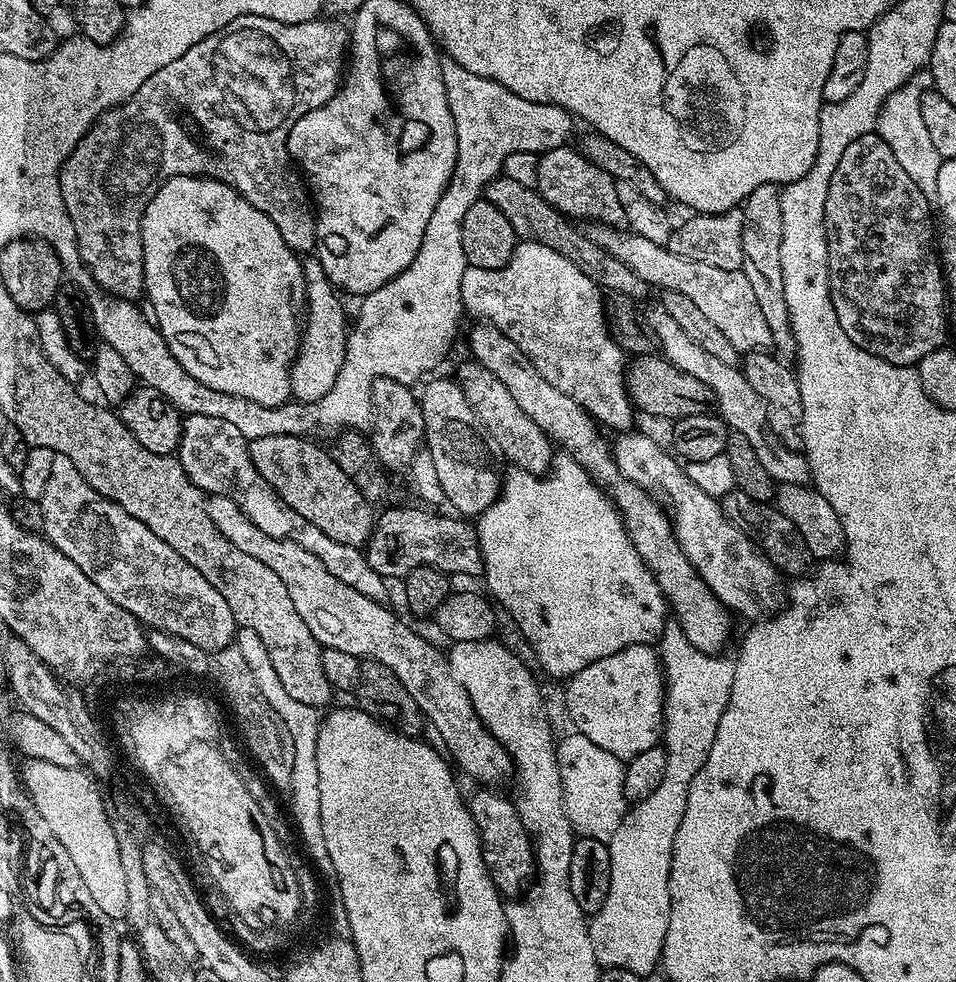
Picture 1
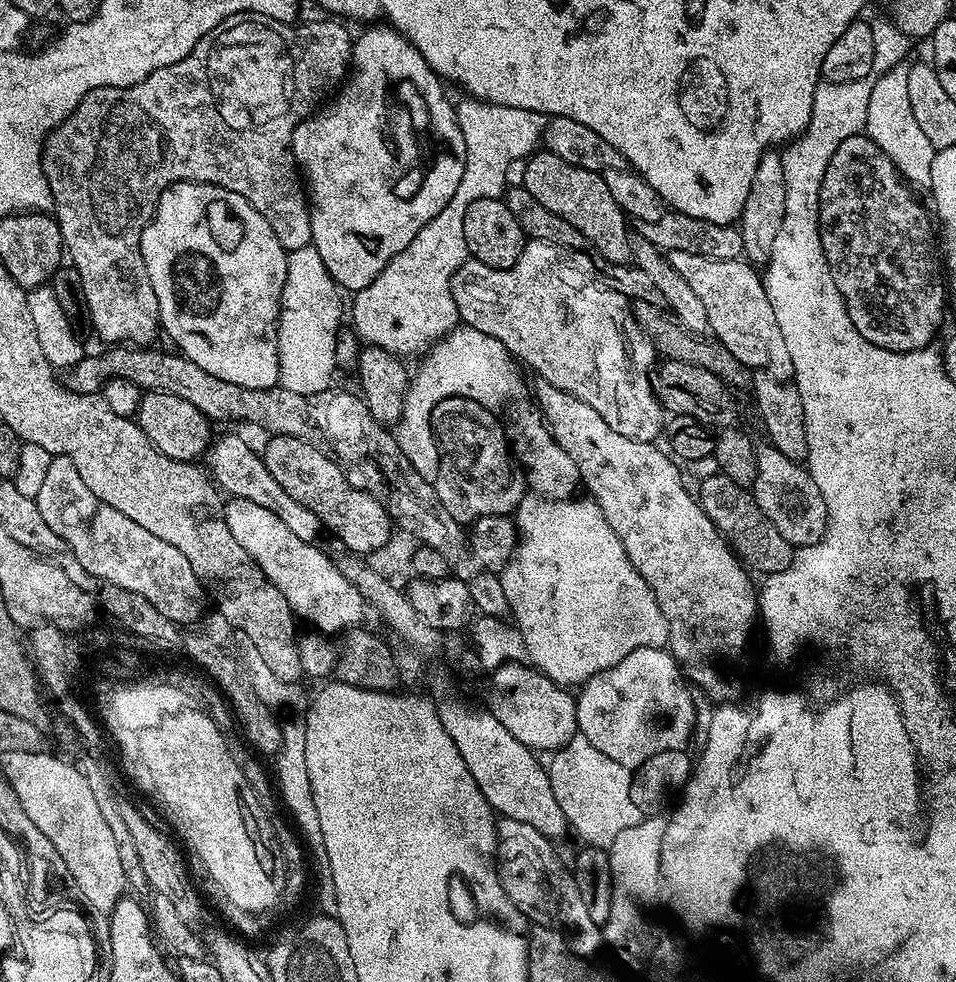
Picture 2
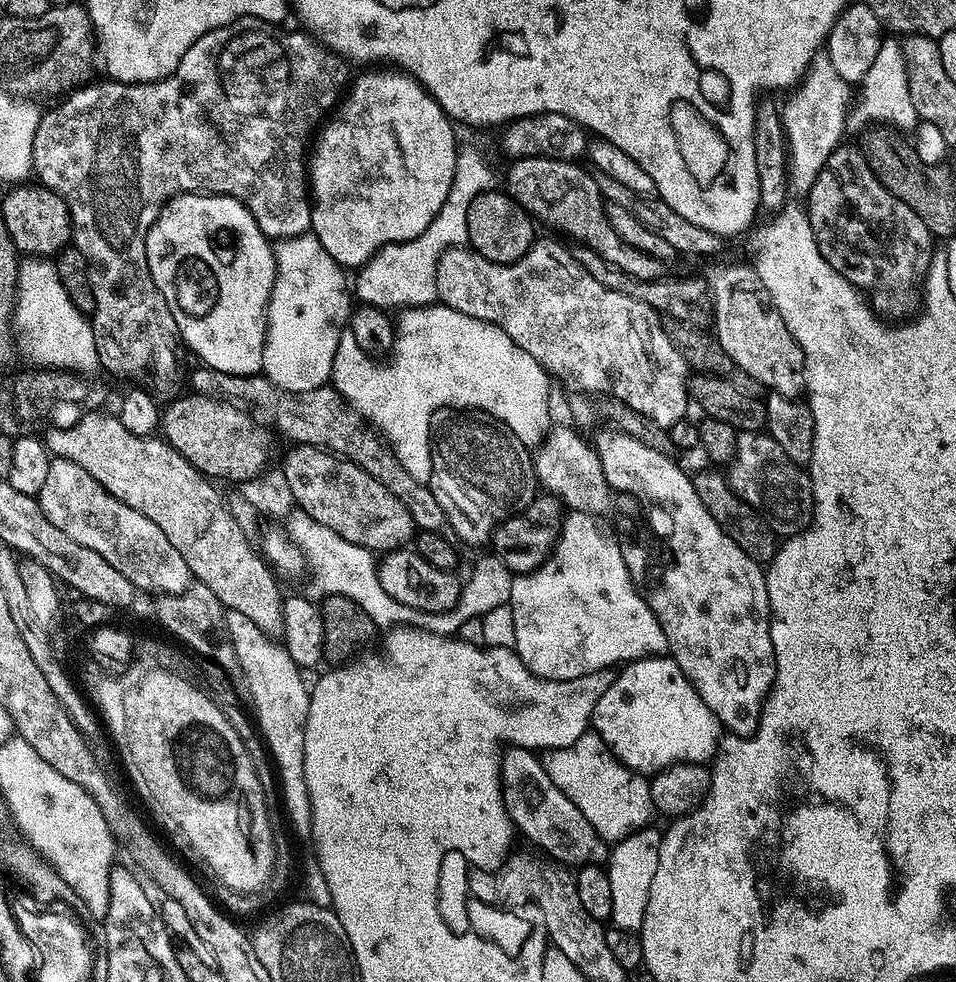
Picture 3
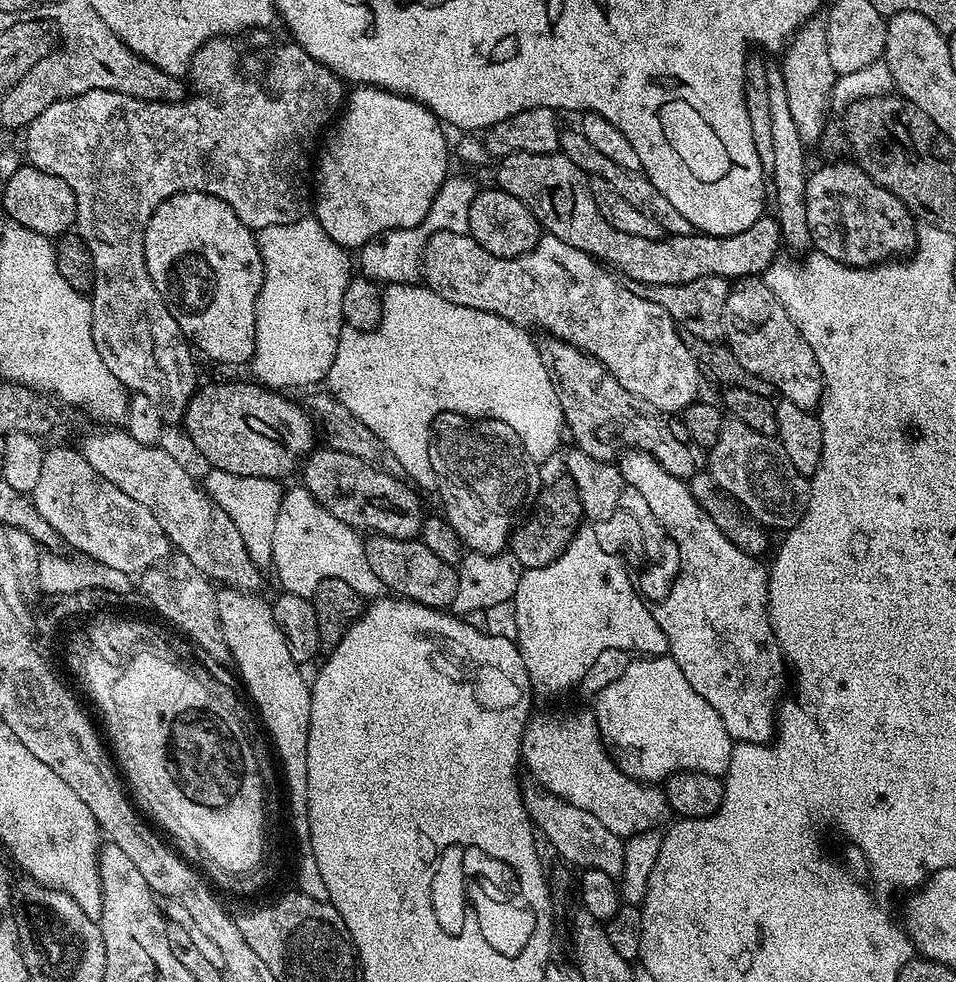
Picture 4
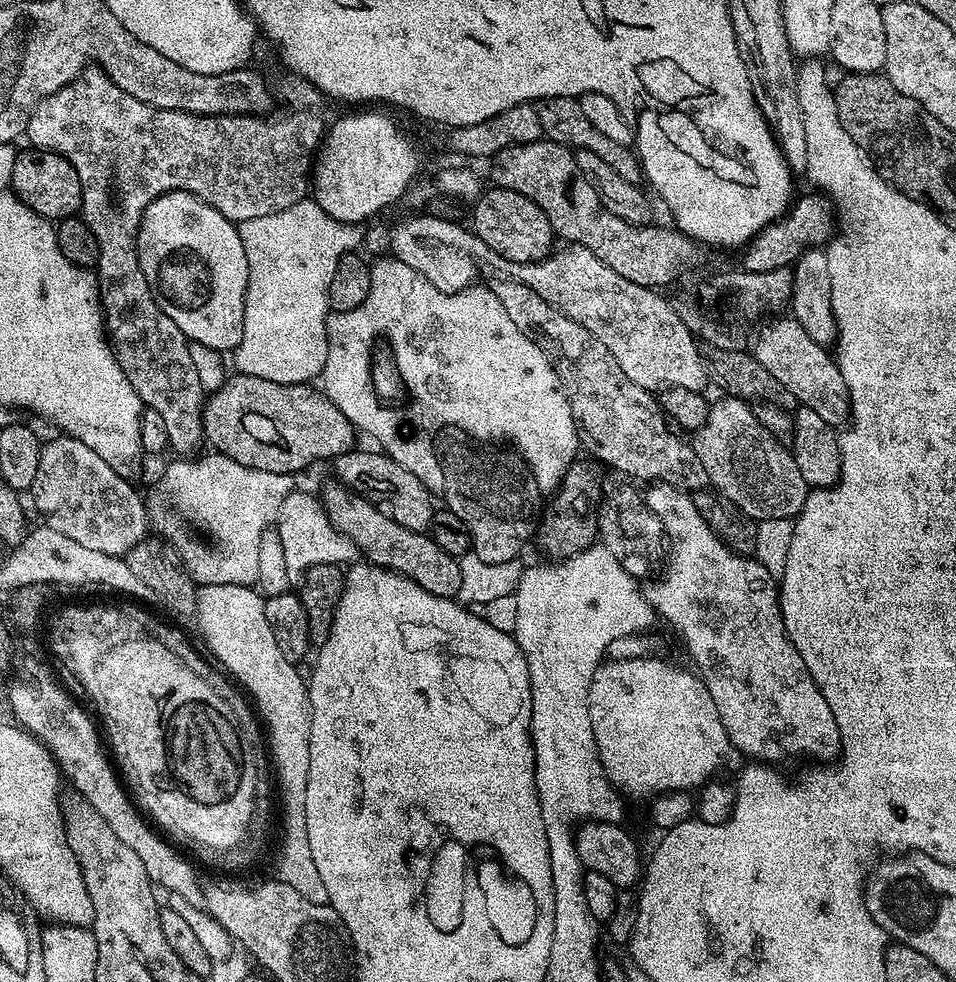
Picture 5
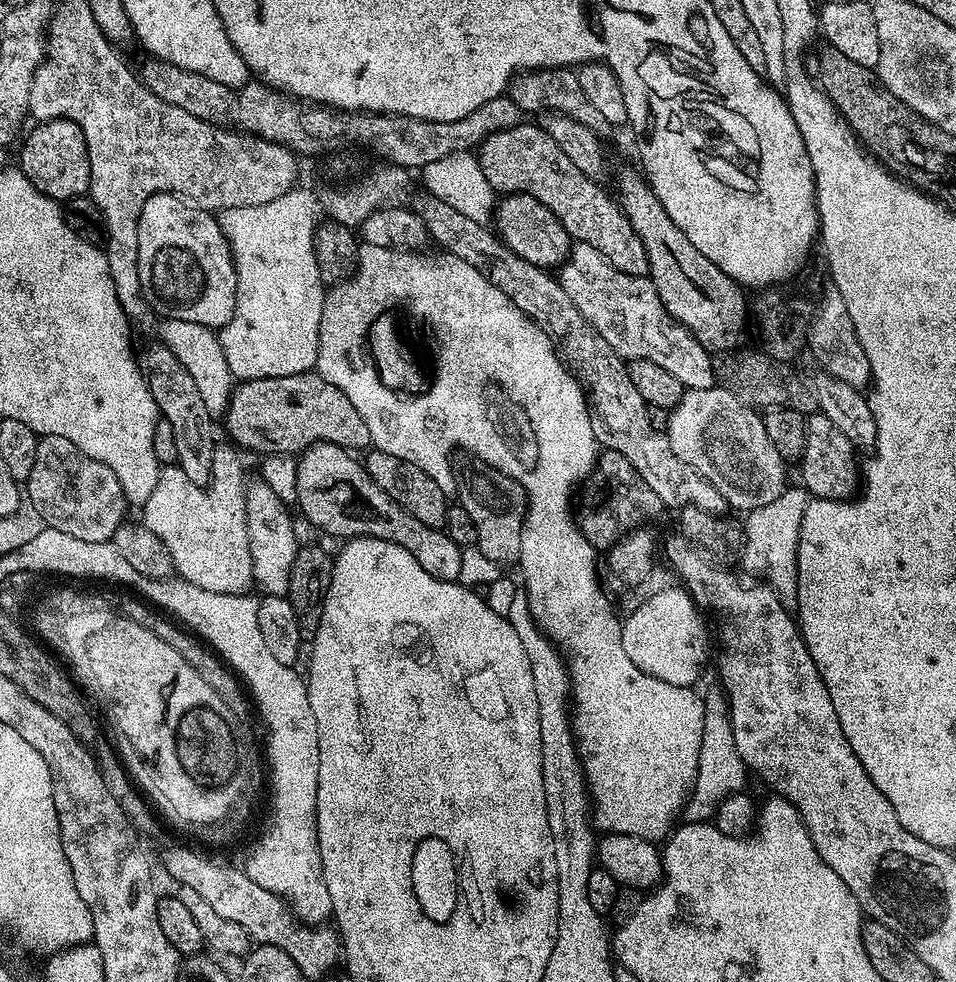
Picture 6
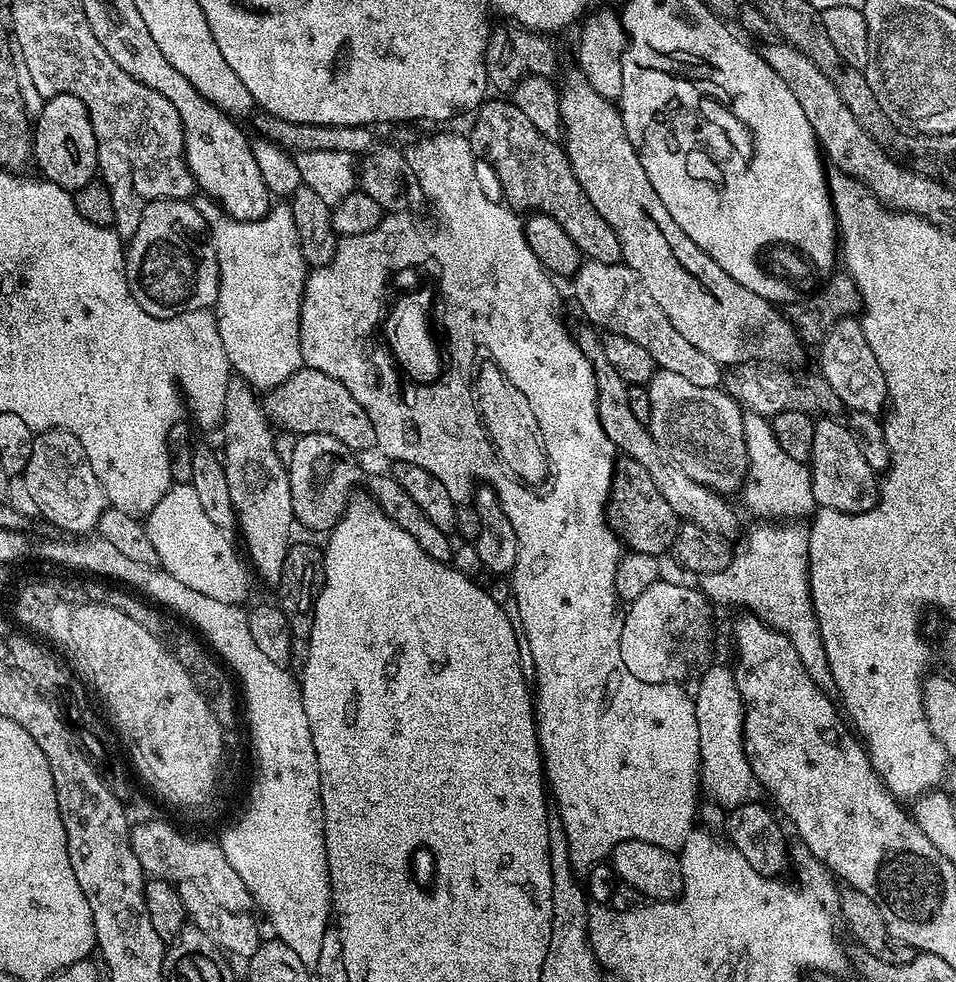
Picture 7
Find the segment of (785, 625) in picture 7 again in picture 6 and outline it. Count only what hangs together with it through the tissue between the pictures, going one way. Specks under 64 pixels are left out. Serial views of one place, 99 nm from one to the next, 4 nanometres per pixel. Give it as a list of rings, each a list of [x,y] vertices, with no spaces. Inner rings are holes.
[[[803,486],[787,487],[774,502],[760,506],[747,513],[743,521],[744,550],[743,571],[769,584],[780,595],[785,606],[796,604],[798,590],[798,538],[802,530],[802,518],[806,516],[806,506],[810,499],[808,489]]]

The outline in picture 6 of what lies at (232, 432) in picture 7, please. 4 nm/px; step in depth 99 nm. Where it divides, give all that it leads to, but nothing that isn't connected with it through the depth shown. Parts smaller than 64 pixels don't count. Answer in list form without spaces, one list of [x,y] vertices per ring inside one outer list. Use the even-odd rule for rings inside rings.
[[[263,479],[247,485],[246,534],[250,538],[252,555],[252,582],[261,588],[264,596],[287,596],[290,590],[290,566],[298,547],[293,526],[294,516],[288,513],[289,505]]]

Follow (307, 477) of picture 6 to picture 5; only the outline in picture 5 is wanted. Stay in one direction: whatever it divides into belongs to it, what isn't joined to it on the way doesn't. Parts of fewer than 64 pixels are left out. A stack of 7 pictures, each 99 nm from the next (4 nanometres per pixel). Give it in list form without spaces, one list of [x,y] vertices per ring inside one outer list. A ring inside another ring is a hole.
[[[339,482],[331,483],[325,486],[324,496],[322,495],[325,513],[338,531],[348,536],[363,555],[364,552],[368,555],[365,557],[371,563],[378,564],[381,568],[391,568],[393,572],[401,572],[406,578],[410,578],[415,584],[422,586],[422,590],[430,590],[430,594],[435,596],[452,598],[457,595],[461,585],[461,571],[457,557],[446,554],[446,550],[442,550],[442,546],[438,546],[432,541],[431,535],[406,530],[406,526],[398,526],[398,522],[394,522],[394,518],[390,518],[383,508],[378,508],[369,500],[365,500],[364,497],[357,496],[352,489],[344,487]]]

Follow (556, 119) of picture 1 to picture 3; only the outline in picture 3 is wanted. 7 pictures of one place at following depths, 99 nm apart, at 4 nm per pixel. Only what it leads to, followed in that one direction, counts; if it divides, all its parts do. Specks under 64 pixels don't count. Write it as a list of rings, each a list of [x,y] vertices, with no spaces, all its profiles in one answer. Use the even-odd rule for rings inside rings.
[[[461,147],[456,153],[456,173],[450,186],[450,194],[438,210],[434,222],[418,234],[418,238],[407,240],[401,244],[387,244],[380,252],[376,252],[371,260],[359,269],[354,276],[354,296],[361,305],[389,310],[405,310],[422,308],[437,303],[438,297],[438,262],[448,248],[458,248],[468,244],[466,230],[466,210],[470,210],[470,202],[478,198],[478,194],[493,191],[496,176],[488,165],[488,160],[476,148]]]

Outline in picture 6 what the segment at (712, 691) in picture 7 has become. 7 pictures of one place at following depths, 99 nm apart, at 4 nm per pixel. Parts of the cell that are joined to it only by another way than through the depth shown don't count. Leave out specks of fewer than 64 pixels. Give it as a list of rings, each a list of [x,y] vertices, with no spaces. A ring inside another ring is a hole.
[[[723,691],[704,692],[704,722],[702,724],[702,746],[698,752],[698,774],[692,787],[688,801],[684,803],[683,823],[703,824],[711,821],[716,814],[716,807],[730,794],[745,791],[744,779],[750,773],[744,767],[738,754],[738,746],[734,746],[734,730],[728,717],[728,698]]]

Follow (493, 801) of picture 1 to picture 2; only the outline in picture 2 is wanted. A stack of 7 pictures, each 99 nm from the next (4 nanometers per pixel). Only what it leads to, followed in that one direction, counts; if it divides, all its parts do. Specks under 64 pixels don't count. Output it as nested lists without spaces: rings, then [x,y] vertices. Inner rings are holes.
[[[500,818],[496,821],[496,867],[500,874],[502,890],[508,894],[508,900],[522,913],[526,919],[536,926],[551,926],[564,933],[568,944],[578,956],[592,958],[602,948],[601,925],[590,918],[590,910],[586,910],[586,902],[582,902],[582,894],[578,894],[578,886],[574,882],[569,865],[560,861],[555,852],[553,841],[548,840],[534,826],[526,826],[526,822],[514,822],[514,818]]]

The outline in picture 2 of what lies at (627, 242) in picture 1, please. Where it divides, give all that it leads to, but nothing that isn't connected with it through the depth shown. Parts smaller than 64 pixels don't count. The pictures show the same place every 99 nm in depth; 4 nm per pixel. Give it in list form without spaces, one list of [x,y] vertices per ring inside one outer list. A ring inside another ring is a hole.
[[[669,252],[667,258],[670,266],[674,266],[674,270],[686,278],[694,294],[702,298],[706,318],[710,318],[711,335],[720,340],[722,346],[726,346],[726,350],[738,358],[738,362],[757,373],[773,376],[775,380],[793,379],[792,355],[790,350],[786,350],[782,330],[778,330],[774,306],[770,306],[761,273],[756,273],[759,271],[747,259],[719,260],[685,252]]]

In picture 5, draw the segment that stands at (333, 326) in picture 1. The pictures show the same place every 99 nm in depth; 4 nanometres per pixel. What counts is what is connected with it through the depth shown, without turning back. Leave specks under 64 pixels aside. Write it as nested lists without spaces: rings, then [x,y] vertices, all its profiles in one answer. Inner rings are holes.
[[[312,198],[294,202],[294,206],[290,206],[286,210],[278,210],[278,214],[265,214],[263,218],[239,221],[238,227],[242,246],[246,246],[246,262],[250,266],[250,274],[248,275],[248,289],[244,303],[242,342],[234,350],[234,357],[236,356],[235,371],[241,376],[266,378],[270,382],[282,382],[283,384],[307,384],[315,381],[315,376],[317,379],[326,366],[326,354],[328,353],[326,326],[330,315],[330,286],[334,282],[334,274],[338,270],[342,257],[349,255],[353,250],[359,249],[363,245],[365,229],[358,224],[343,224],[334,218],[330,218],[330,214],[326,214],[326,210],[322,210],[322,206],[318,206],[315,199]]]

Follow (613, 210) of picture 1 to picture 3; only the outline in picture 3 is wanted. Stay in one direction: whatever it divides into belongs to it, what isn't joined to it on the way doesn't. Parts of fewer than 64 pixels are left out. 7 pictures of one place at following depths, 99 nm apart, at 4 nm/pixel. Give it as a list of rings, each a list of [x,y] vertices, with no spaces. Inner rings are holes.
[[[522,158],[521,160],[512,160],[510,166],[512,169],[508,172],[508,185],[506,191],[516,203],[521,204],[528,215],[540,220],[544,224],[549,224],[552,228],[557,228],[560,232],[565,232],[569,236],[569,241],[585,244],[594,254],[601,256],[610,266],[622,270],[639,280],[654,280],[661,275],[661,263],[653,259],[652,256],[642,254],[642,250],[634,250],[618,234],[614,234],[614,226],[610,226],[606,209],[606,201],[603,194],[596,185],[596,176],[591,171],[583,172],[579,163],[570,160],[551,160],[550,158]]]

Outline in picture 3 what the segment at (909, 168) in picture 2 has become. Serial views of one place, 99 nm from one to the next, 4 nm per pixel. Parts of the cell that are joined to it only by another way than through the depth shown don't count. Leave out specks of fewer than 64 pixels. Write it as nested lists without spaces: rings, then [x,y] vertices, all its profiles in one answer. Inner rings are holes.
[[[896,38],[881,39],[878,55],[874,57],[874,63],[870,70],[866,70],[864,79],[858,85],[858,95],[848,113],[847,131],[852,133],[859,128],[868,130],[873,126],[887,126],[892,130],[900,130],[896,128],[912,128],[915,124],[918,124],[918,117],[914,110],[914,102],[910,102],[903,43]]]

